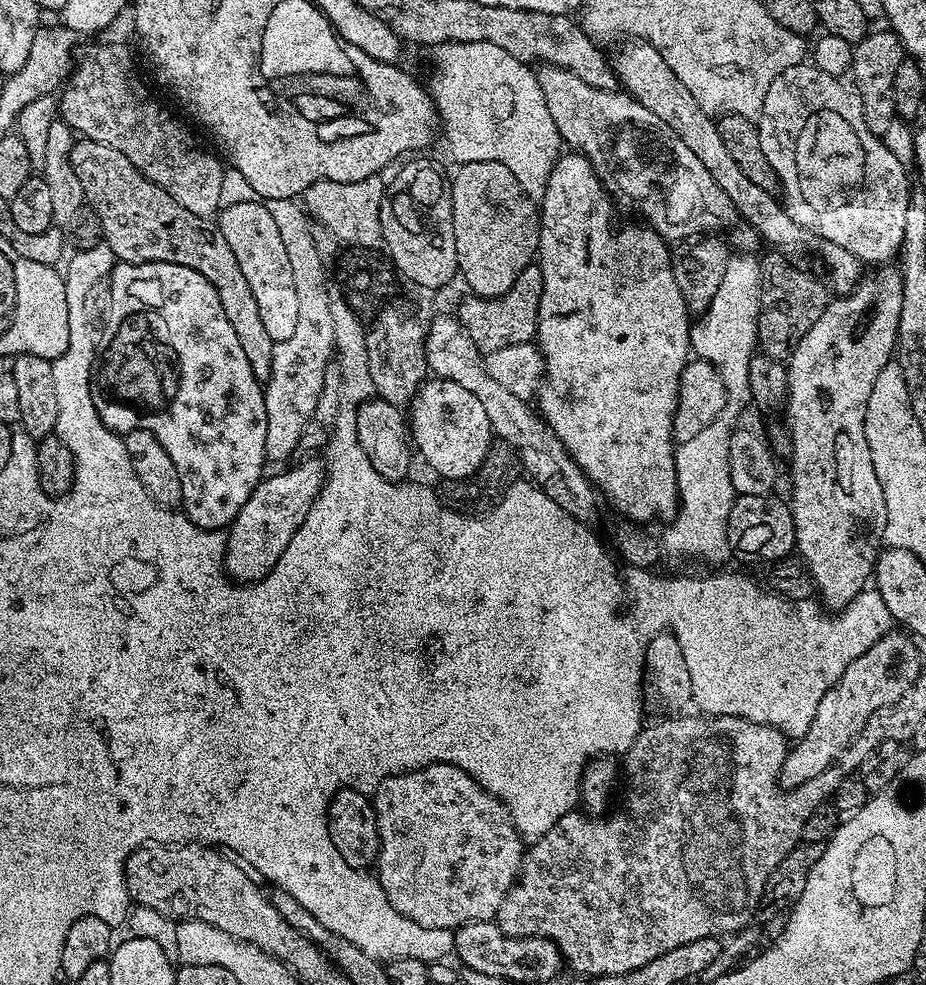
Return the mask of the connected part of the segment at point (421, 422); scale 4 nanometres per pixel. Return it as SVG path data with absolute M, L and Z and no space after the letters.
M429 378L420 385L420 391L413 398L410 411L410 439L415 451L424 455L424 460L437 472L437 477L445 480L465 480L472 476L482 466L486 458L488 449L494 443L490 418L486 418L486 409L470 390L465 390L463 386L458 386L458 382L453 380L441 380L439 378Z

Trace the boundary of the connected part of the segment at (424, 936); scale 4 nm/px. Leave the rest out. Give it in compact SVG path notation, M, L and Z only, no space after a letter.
M349 864L340 875L338 886L333 886L330 893L330 922L324 924L326 930L354 942L358 950L370 954L370 958L387 962L394 958L418 958L428 965L435 965L435 960L444 960L453 955L456 938L451 928L427 928L410 922L406 914L398 914L386 898L379 879L371 871L355 868Z

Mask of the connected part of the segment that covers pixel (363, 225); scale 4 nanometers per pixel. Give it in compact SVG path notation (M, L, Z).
M374 175L362 178L360 182L315 180L302 194L303 203L314 217L315 223L317 225L320 223L325 228L316 226L312 230L312 237L318 246L320 256L332 258L337 255L338 247L336 248L336 240L332 236L337 236L342 242L341 245L354 248L379 249L384 244L380 211L383 206L386 184L380 179L379 175Z

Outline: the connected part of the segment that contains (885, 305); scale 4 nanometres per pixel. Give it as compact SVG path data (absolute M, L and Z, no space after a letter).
M873 267L853 292L836 296L828 303L822 318L810 326L810 334L798 342L794 354L786 364L786 427L790 457L792 456L790 507L796 527L795 551L801 552L799 555L804 567L812 575L815 591L823 607L828 610L845 608L859 592L869 587L876 571L876 560L882 551L886 530L886 498L882 482L878 482L878 474L874 474L874 462L866 442L864 423L874 382L878 382L878 374L882 374L898 348L902 280L899 267Z

